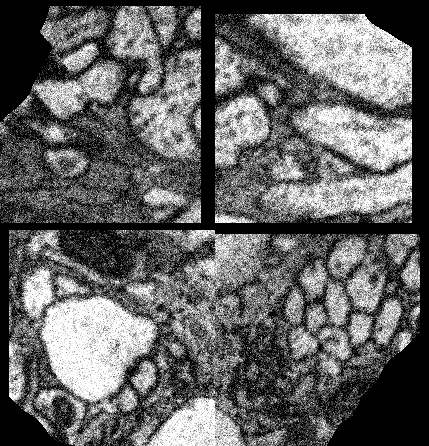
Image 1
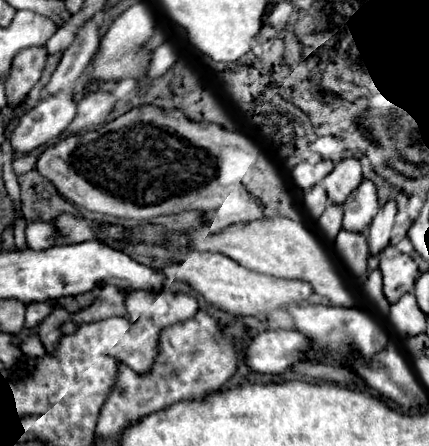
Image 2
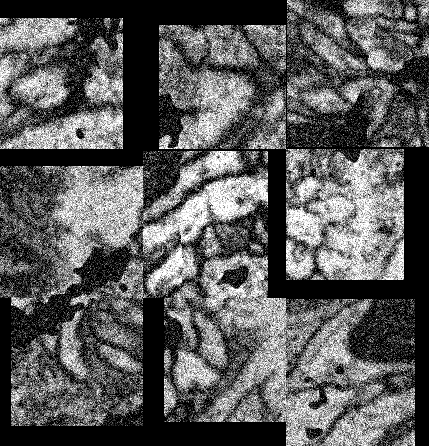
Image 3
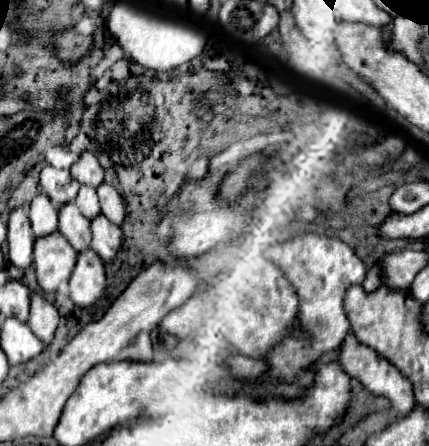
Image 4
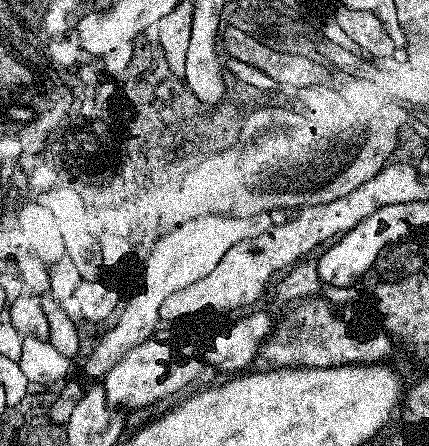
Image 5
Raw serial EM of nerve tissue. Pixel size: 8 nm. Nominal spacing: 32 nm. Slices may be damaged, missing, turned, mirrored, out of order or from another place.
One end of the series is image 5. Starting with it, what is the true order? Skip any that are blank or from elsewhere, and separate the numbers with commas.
5, 3, 2, 4, 1

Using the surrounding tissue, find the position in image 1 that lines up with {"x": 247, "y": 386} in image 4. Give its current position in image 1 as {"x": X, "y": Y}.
{"x": 267, "y": 69}

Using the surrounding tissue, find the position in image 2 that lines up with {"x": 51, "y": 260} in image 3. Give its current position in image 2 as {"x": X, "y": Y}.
{"x": 303, "y": 21}

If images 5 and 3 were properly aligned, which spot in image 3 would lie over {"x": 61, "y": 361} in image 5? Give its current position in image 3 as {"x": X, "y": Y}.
{"x": 213, "y": 373}

